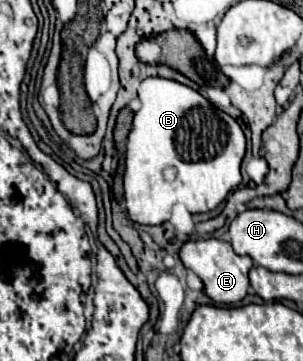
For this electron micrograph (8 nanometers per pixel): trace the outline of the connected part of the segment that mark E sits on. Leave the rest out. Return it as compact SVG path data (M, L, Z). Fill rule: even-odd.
M201 238L201 240L189 240L181 246L179 252L185 268L193 270L205 284L205 294L219 304L235 304L245 298L249 290L249 278L247 272L253 266L253 260L249 256L239 256L233 252L229 242L217 240L217 238Z

